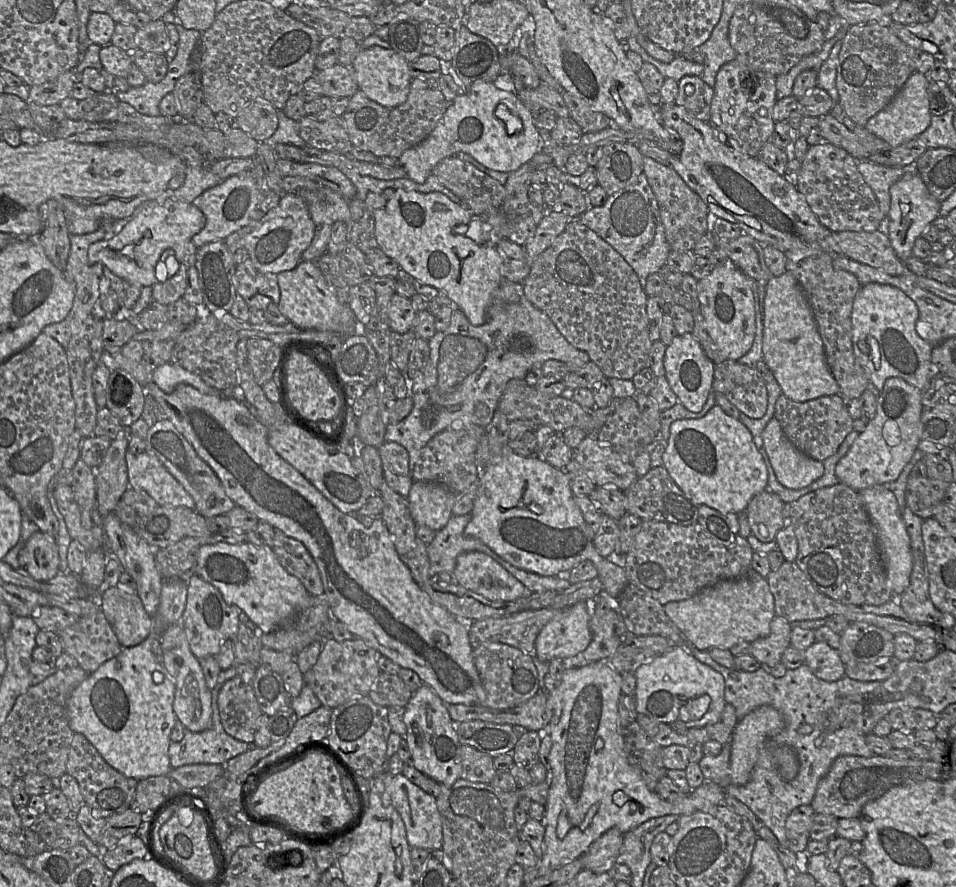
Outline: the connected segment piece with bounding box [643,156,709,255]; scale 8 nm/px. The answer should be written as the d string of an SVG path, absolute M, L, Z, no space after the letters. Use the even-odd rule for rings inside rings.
M644 156L643 172L658 202L661 222L671 250L688 252L693 255L695 244L708 231L709 208L670 165L663 165Z

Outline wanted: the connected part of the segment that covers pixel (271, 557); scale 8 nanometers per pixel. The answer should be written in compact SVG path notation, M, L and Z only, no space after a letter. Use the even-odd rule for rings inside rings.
M219 542L200 547L196 574L215 586L224 601L238 607L259 628L270 633L282 627L299 610L310 605L311 595L303 584L280 564L273 550L250 542L228 544Z

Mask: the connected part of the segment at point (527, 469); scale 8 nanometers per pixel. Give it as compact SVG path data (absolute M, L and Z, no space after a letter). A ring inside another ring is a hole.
M496 409L485 429L492 447L492 458L480 475L478 493L464 534L478 539L511 565L540 576L562 576L582 561L591 561L608 598L617 600L629 583L625 569L602 557L596 550L592 531L574 501L565 469L557 469L536 455L523 457L514 453L507 446L509 421L500 410Z

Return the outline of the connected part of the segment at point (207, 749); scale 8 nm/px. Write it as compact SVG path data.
M236 664L226 670L221 670L216 686L211 690L212 694L212 721L211 726L201 732L193 732L185 728L184 737L180 742L171 742L169 745L169 757L171 766L178 768L192 764L220 764L223 765L231 758L248 751L254 744L249 744L230 736L221 724L218 710L218 695L225 682L236 676Z

